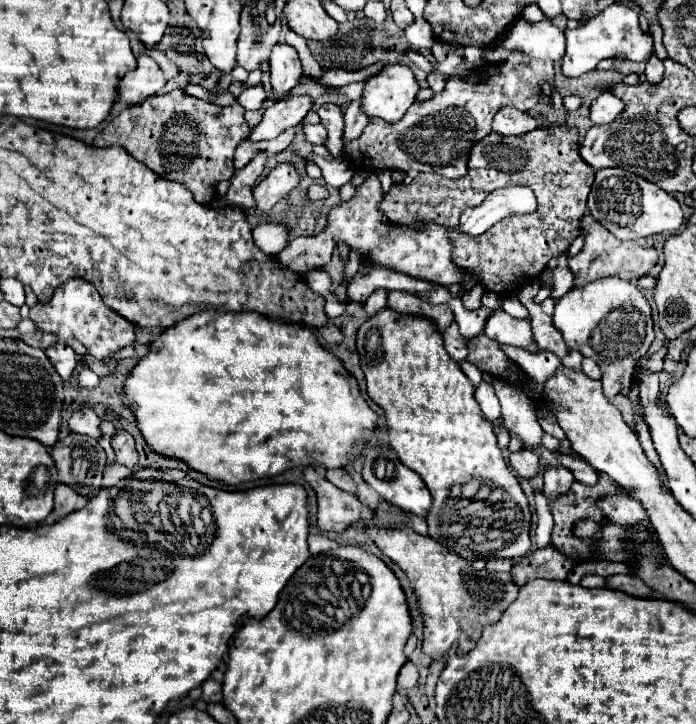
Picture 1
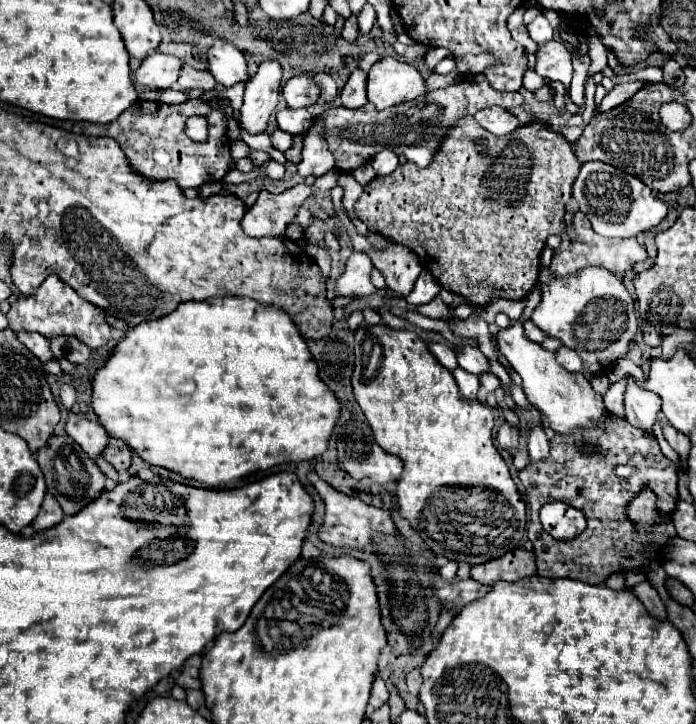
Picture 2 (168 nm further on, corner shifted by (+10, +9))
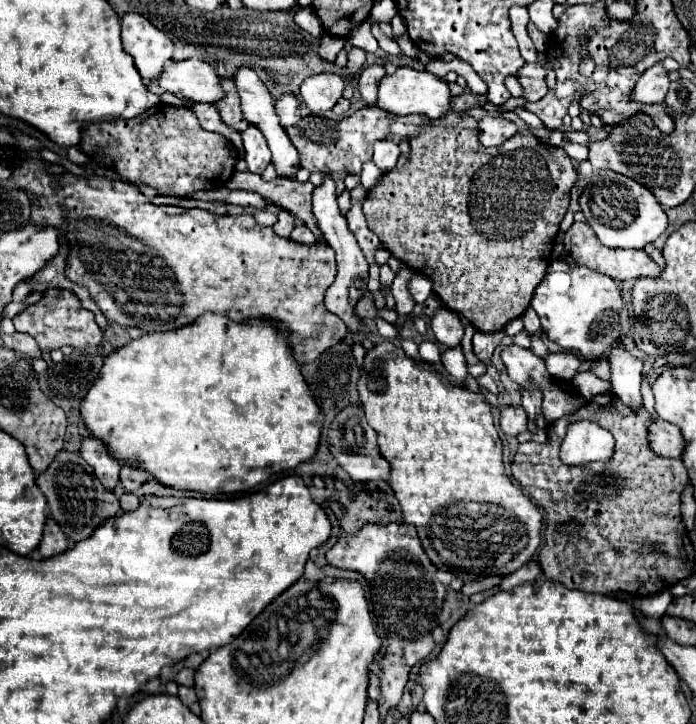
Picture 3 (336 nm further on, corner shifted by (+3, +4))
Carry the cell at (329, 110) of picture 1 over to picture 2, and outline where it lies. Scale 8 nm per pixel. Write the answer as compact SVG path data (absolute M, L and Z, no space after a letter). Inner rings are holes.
M316 120L316 126L312 132L304 136L304 150L302 150L302 162L298 164L298 174L308 176L324 176L326 172L334 170L334 156L328 150L326 140L322 140L322 122Z

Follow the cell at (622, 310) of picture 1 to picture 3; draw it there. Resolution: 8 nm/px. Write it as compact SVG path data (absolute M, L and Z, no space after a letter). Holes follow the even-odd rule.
M561 259L551 261L545 279L535 289L531 307L537 311L547 337L563 349L577 351L583 361L603 357L609 349L621 345L623 333L633 329L633 317L615 279L585 267L571 269Z

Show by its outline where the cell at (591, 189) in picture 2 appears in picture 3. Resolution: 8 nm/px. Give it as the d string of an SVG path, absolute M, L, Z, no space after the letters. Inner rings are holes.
M595 171L589 177L585 191L581 193L579 203L587 223L593 227L605 247L643 249L667 229L667 215L653 193L649 193L649 189L637 181L613 171Z

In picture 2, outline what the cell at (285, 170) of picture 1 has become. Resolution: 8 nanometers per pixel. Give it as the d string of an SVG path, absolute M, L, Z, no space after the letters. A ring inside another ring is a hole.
M328 172L320 176L314 186L300 184L290 188L278 196L266 190L259 192L258 202L250 208L242 220L242 228L248 236L262 238L262 236L278 236L282 238L288 224L294 220L298 208L304 204L306 198L318 192L332 190L336 186L336 172Z

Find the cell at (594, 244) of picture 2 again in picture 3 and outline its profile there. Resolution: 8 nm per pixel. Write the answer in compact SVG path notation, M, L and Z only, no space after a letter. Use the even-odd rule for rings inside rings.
M573 223L569 227L569 231L565 233L565 253L563 253L563 261L569 267L589 267L597 273L609 275L615 281L629 281L629 279L639 279L639 277L657 277L661 273L661 267L643 251L643 249L609 249L605 245L601 245L601 241L597 239L597 235L593 233L593 229L587 223Z

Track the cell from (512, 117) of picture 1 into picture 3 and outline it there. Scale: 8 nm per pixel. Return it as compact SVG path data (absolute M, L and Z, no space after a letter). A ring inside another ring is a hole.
M485 117L479 121L479 141L483 145L499 147L515 133L517 133L517 127L503 117Z

